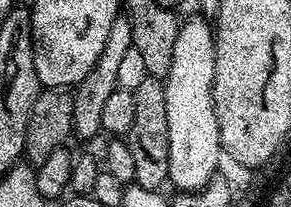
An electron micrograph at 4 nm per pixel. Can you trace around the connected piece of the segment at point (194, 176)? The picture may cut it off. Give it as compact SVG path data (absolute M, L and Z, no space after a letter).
M195 16L181 24L178 39L174 39L170 71L163 78L163 83L166 91L166 123L170 123L168 181L176 189L199 191L217 172L216 164L222 158L222 150L212 98L216 38L213 26L203 16Z

